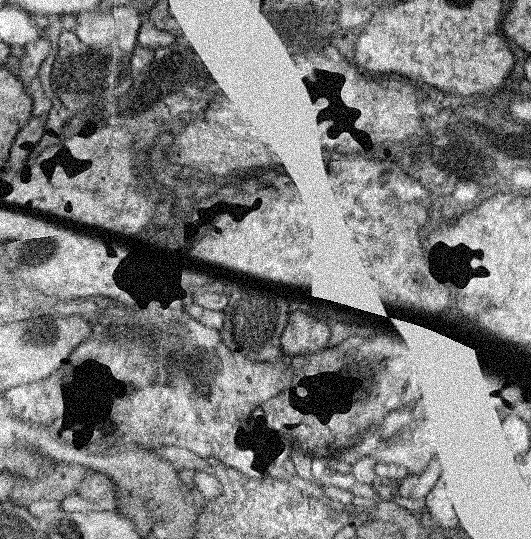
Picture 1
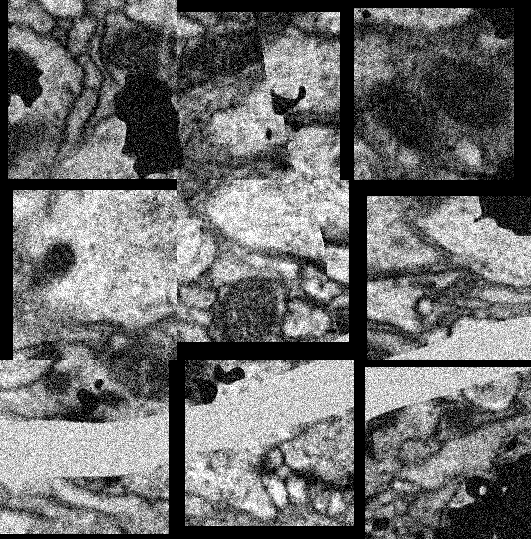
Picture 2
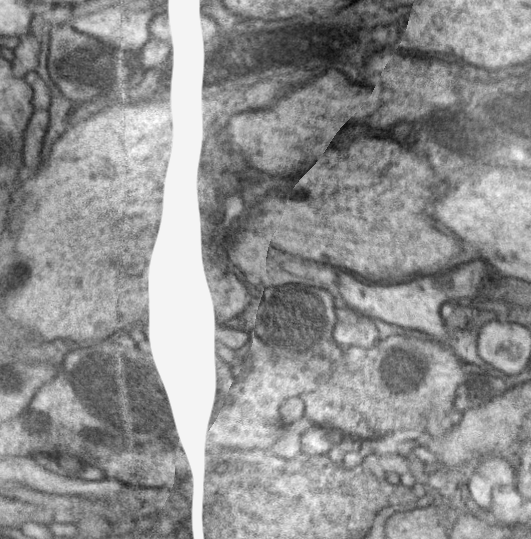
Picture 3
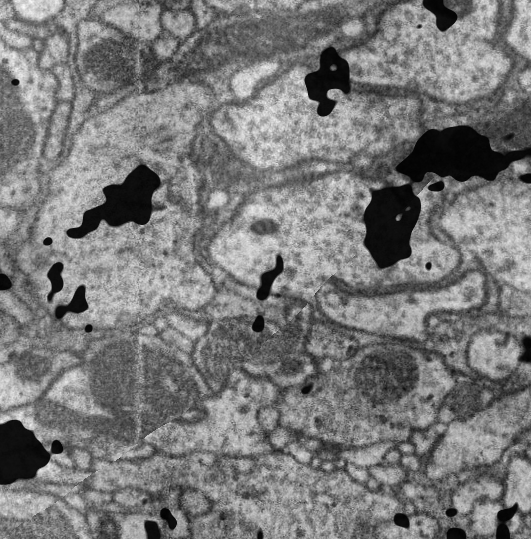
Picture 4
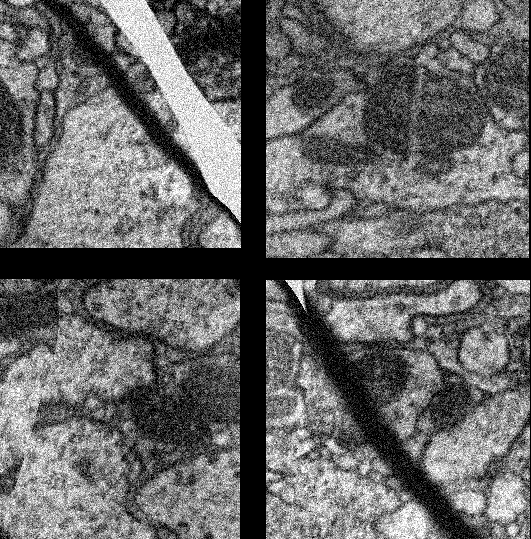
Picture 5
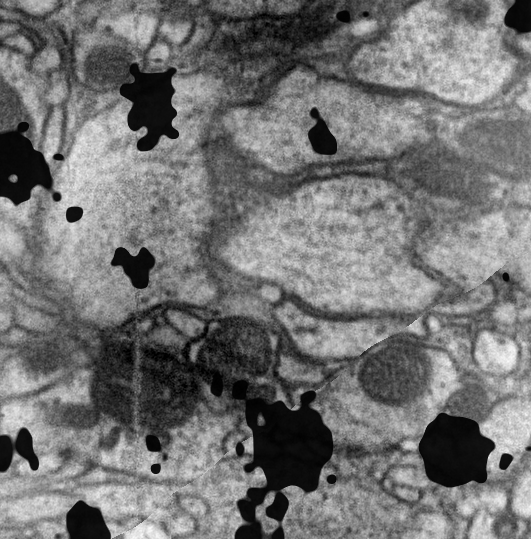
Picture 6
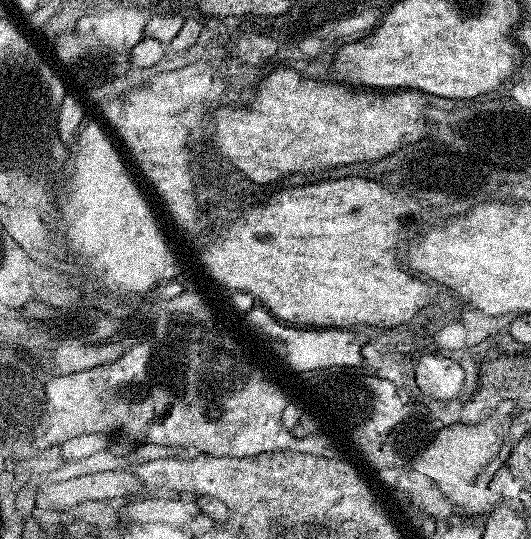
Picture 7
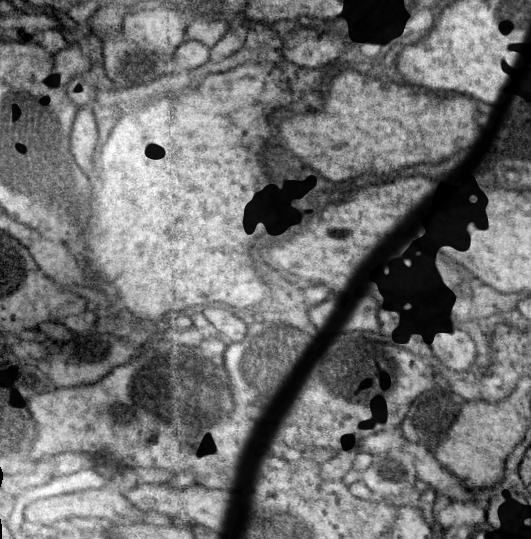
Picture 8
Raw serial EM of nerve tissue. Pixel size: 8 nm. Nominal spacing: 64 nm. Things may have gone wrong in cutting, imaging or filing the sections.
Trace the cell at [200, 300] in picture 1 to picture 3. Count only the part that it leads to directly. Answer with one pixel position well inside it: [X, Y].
[235, 339]

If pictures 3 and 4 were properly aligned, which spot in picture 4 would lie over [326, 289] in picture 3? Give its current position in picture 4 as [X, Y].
[275, 322]

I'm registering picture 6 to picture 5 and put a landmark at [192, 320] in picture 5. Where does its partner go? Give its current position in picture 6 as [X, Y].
[463, 75]

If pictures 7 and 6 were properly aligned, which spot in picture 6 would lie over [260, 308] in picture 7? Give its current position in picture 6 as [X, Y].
[291, 297]

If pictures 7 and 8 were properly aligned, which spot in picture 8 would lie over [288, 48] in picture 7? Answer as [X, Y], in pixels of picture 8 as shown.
[349, 51]

